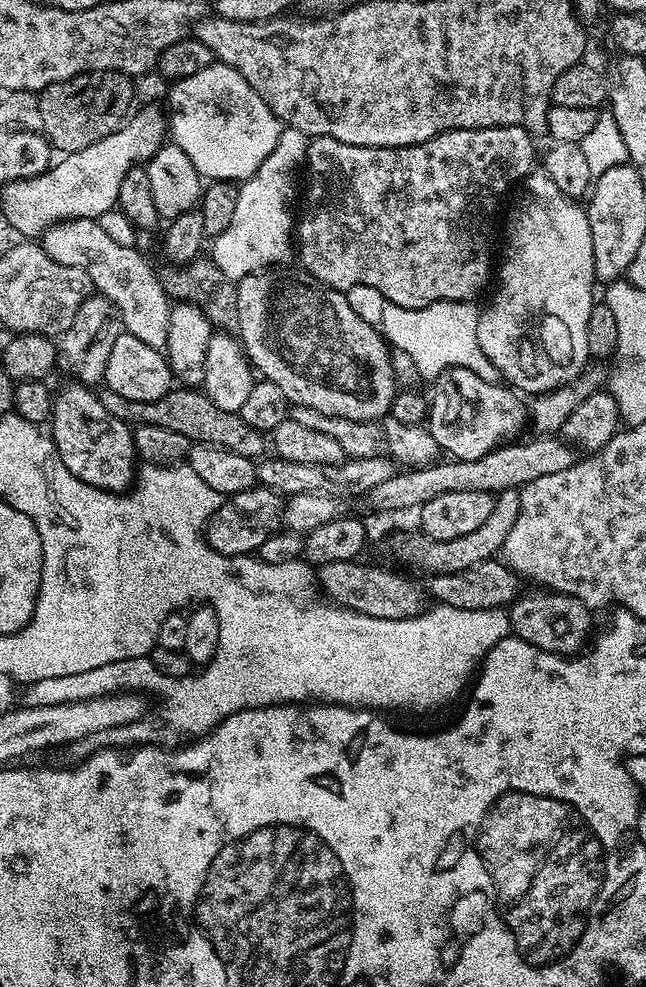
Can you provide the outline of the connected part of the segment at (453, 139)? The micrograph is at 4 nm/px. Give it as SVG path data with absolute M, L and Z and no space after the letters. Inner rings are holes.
M520 125L502 126L501 128L455 128L449 132L438 134L434 138L430 138L421 144L411 144L405 148L371 148L370 146L352 146L346 142L340 142L338 138L330 138L329 136L313 136L311 137L306 153L307 159L312 160L312 164L316 168L328 168L328 180L324 176L320 176L316 180L316 184L320 188L312 188L308 192L308 205L304 208L304 217L299 217L298 220L298 260L302 263L303 271L308 272L314 277L318 283L324 284L327 288L336 288L338 291L345 293L350 290L350 286L374 286L374 290L379 290L388 303L397 304L403 308L429 308L432 304L437 304L440 300L467 300L469 302L475 301L476 295L483 290L488 284L488 243L492 240L492 219L496 216L496 207L500 204L500 199L508 192L508 187L511 184L519 185L521 182L527 180L528 175L534 171L538 164L538 154L536 158L536 148L532 145L534 140L533 133L527 132L525 128Z

